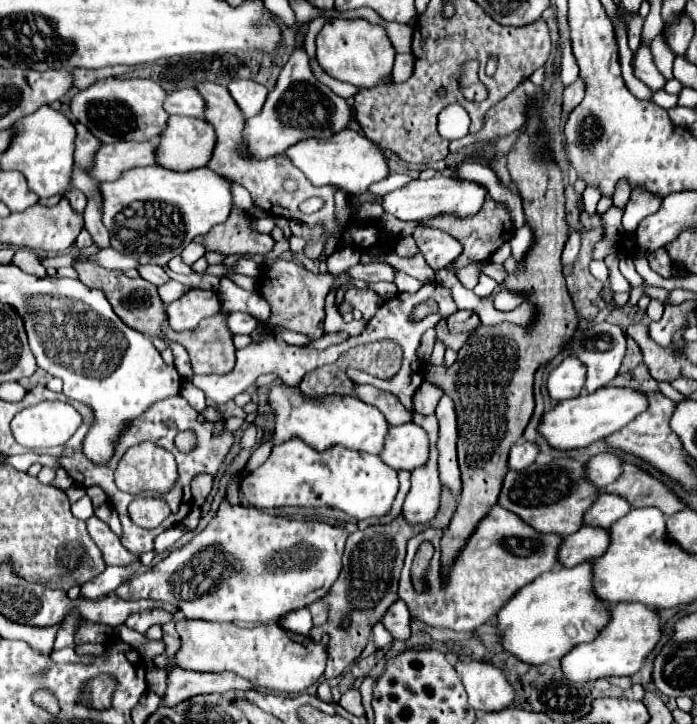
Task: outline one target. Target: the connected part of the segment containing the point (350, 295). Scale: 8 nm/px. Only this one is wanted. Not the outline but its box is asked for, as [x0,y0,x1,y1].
[345,286,383,320]

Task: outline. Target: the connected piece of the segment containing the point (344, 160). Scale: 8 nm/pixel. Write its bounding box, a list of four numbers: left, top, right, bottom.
[287,128,389,194]

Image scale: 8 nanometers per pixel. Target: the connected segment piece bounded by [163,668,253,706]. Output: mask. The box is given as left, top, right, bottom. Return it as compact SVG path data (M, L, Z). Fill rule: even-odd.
M175 668L167 676L167 692L163 704L175 706L183 700L189 700L197 694L213 694L213 692L227 692L227 690L251 690L253 684L233 672L219 672L219 674L205 674L205 672L189 672Z

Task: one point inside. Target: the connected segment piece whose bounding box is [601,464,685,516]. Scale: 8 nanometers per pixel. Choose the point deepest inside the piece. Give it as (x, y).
(639, 487)

